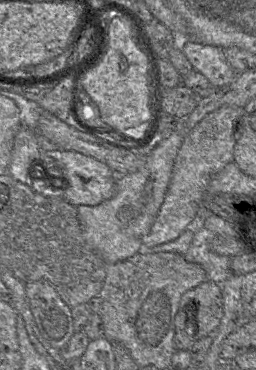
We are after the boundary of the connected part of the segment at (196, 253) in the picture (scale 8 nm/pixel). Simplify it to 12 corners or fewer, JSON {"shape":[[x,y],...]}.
{"shape":[[194,233],[186,261],[200,265],[208,280],[222,284],[231,274],[231,257],[211,249],[215,235]]}

